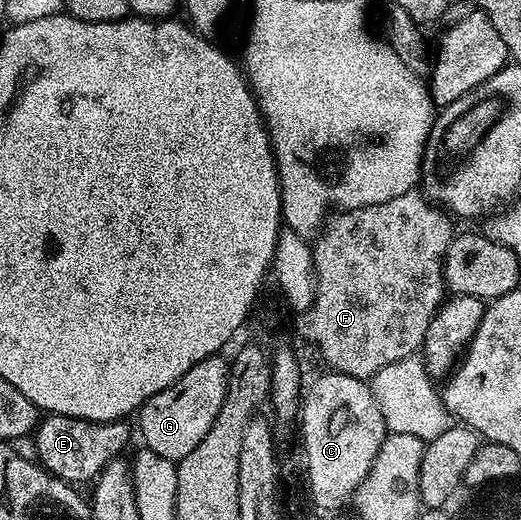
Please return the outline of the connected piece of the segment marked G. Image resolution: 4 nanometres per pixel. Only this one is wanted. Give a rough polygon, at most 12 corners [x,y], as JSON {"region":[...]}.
{"region":[[223,355],[207,356],[140,407],[143,447],[179,462],[226,398]]}

